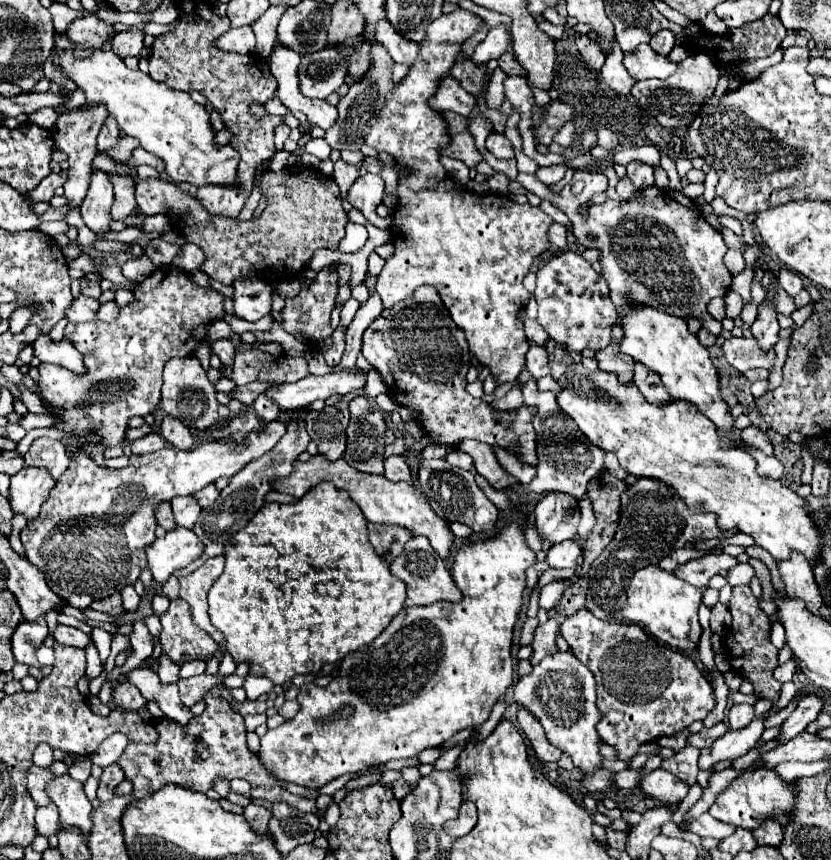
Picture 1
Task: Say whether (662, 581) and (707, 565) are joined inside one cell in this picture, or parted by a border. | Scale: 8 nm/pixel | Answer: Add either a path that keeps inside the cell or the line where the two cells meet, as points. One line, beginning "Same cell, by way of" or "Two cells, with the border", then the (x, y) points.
Two cells, with the border (672, 572), (672, 574), (674, 574), (676, 578), (681, 578), (683, 581), (689, 582), (692, 586), (696, 586), (696, 588), (702, 589)

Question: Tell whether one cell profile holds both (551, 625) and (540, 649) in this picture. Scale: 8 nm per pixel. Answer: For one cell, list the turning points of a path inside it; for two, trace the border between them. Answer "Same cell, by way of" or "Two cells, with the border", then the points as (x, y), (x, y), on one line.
Same cell, by way of (548, 637)

